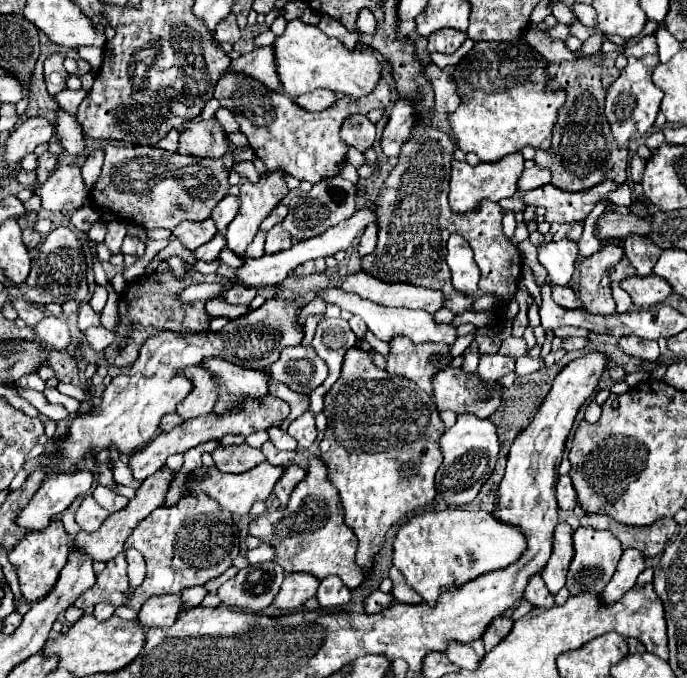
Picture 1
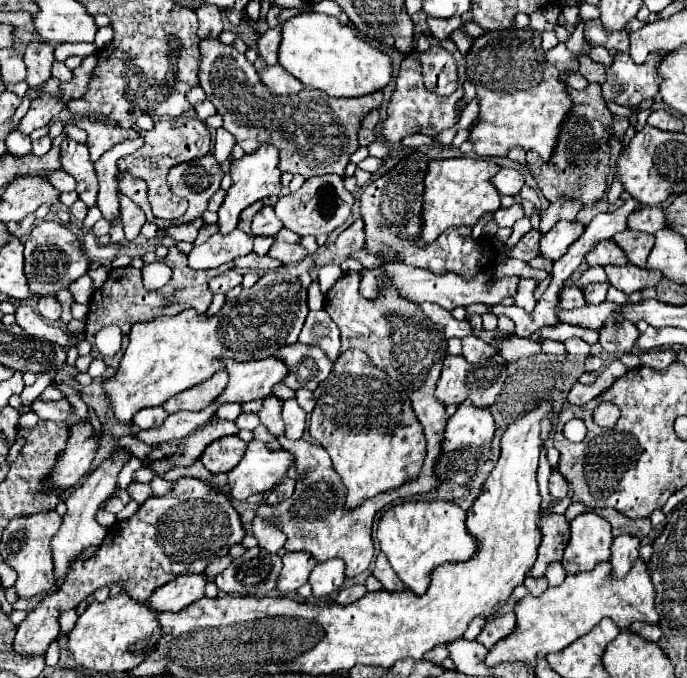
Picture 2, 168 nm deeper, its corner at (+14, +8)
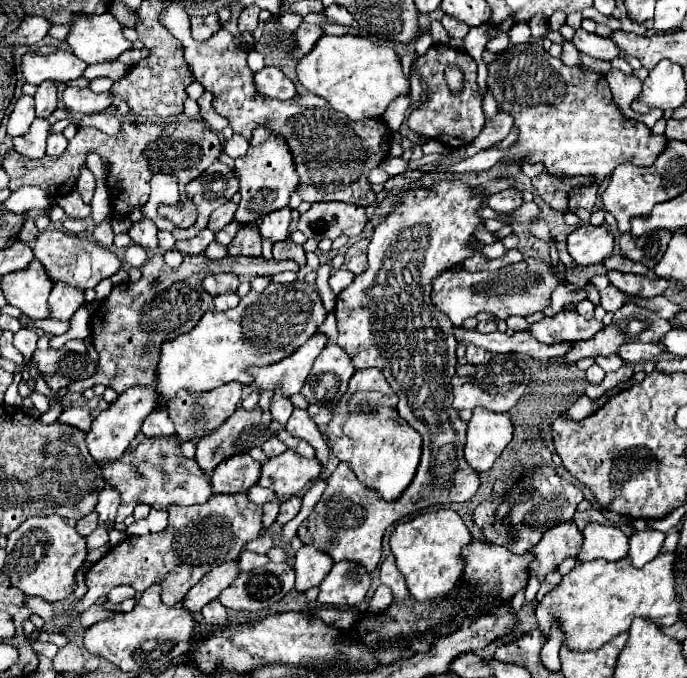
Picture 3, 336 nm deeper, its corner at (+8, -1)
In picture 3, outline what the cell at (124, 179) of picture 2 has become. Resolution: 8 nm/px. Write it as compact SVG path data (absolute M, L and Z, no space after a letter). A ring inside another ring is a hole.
M216 161L212 167L208 167L200 177L196 177L186 187L188 197L198 207L196 223L188 229L180 229L180 227L174 227L172 221L156 217L156 213L154 213L154 219L156 219L154 223L158 229L168 229L174 235L174 239L192 239L198 231L202 231L208 225L210 213L222 207L224 203L228 203L236 191L238 191L236 173L222 161Z

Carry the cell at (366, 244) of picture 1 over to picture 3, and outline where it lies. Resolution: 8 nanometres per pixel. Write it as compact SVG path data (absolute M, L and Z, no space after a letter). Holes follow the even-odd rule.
M362 239L354 245L350 245L350 249L346 251L344 257L344 265L348 271L352 271L354 275L360 275L368 269L368 259L366 259L366 247L368 247L368 239Z

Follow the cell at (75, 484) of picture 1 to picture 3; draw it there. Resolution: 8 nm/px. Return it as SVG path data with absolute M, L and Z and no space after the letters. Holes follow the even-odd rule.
M138 385L138 387L130 387L128 391L124 391L116 403L112 403L106 411L94 417L92 429L86 433L90 455L94 455L98 463L102 463L104 459L118 459L130 447L130 441L140 433L144 419L158 407L158 399L160 395L152 387Z

